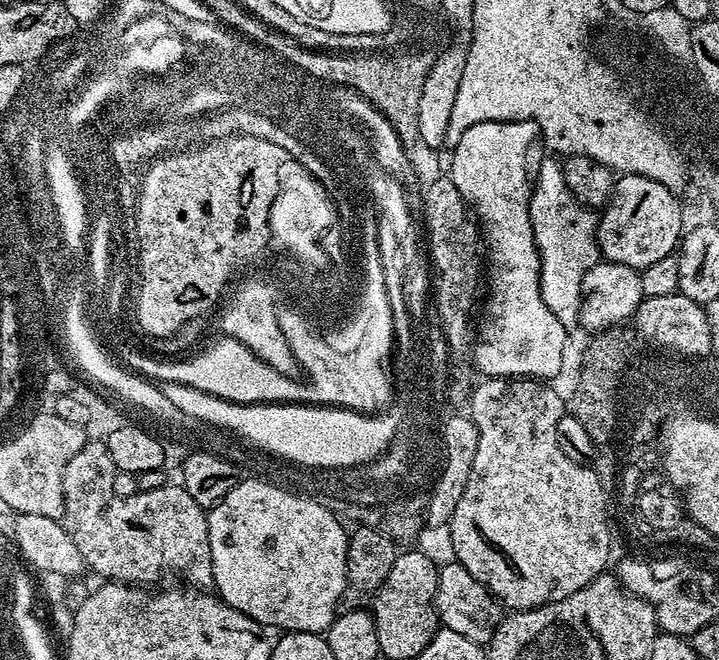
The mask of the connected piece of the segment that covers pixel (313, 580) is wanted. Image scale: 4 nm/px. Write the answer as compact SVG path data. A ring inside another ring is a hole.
M241 479L208 512L212 584L219 599L265 629L327 633L338 615L336 603L339 605L344 595L349 537L334 513L331 507L287 493L265 480Z

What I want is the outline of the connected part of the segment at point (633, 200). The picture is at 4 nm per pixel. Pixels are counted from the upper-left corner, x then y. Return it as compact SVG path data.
M624 174L615 181L612 195L598 216L596 241L600 255L609 264L642 270L673 255L686 232L684 212L675 191L654 178Z

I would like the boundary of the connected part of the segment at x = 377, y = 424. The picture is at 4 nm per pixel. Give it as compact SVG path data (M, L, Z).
M223 400L220 404L212 402L206 406L206 418L208 425L213 424L237 437L245 436L265 453L284 456L286 460L315 469L369 464L384 455L396 434L386 410L379 414L361 414L341 407L301 406L295 402L236 403L235 406L226 406L226 400Z

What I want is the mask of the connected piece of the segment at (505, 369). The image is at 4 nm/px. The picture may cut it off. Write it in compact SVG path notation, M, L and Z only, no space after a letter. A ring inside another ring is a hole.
M487 120L481 124L470 126L462 134L462 138L458 142L456 148L451 149L452 156L452 172L450 171L450 179L454 182L454 186L458 186L458 194L462 194L465 204L474 213L475 219L478 221L479 229L482 231L482 244L486 249L486 264L488 256L488 264L486 268L486 288L488 284L488 301L484 304L484 313L479 313L478 324L480 320L480 333L475 333L474 343L471 345L472 360L476 363L476 368L484 378L535 378L545 382L551 381L551 376L556 376L560 372L560 367L564 364L564 343L568 340L569 329L562 323L558 322L558 318L554 318L554 310L550 310L550 306L546 306L546 302L542 298L542 290L540 289L540 255L538 254L538 246L534 238L534 226L530 222L530 202L532 201L532 190L534 187L533 180L540 171L542 163L542 155L540 156L540 144L542 148L542 133L540 127L535 120Z

